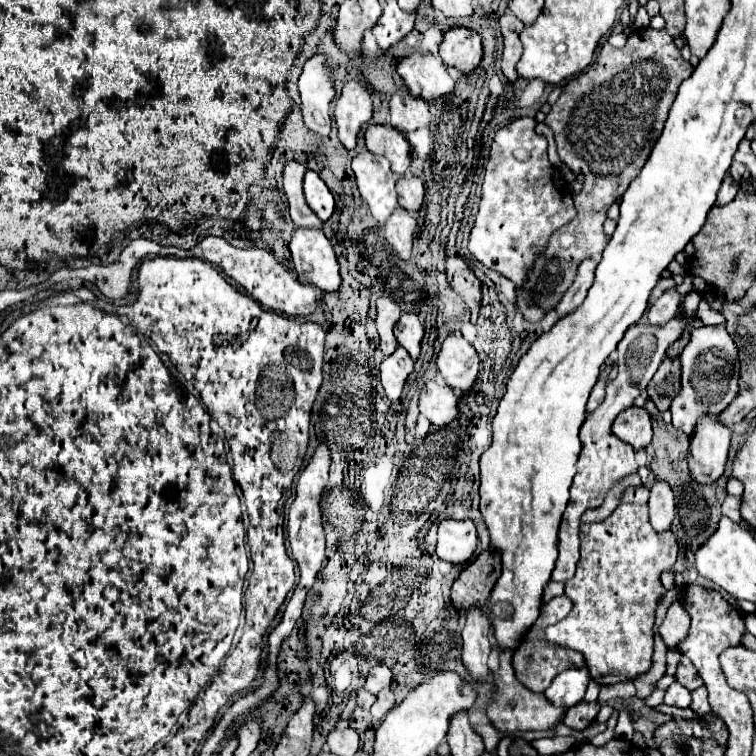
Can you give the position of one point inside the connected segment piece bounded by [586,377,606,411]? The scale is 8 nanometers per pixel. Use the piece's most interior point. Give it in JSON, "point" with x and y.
{"point":[597,395]}

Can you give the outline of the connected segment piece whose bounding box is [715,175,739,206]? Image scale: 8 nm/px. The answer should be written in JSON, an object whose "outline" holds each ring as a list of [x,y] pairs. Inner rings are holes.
{"outline":[[[727,175],[723,180],[715,205],[726,205],[730,203],[736,196],[739,190],[739,183],[736,183],[733,179],[730,178],[730,175]]]}

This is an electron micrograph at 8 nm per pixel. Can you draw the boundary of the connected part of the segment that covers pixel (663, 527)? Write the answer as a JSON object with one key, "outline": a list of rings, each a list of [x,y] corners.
{"outline":[[[656,481],[650,485],[650,523],[658,533],[670,531],[670,525],[676,517],[676,499],[668,483]]]}

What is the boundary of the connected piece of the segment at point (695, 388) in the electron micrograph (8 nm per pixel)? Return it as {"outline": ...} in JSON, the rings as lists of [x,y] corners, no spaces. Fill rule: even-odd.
{"outline":[[[724,325],[714,327],[698,327],[690,333],[690,343],[684,347],[680,355],[682,365],[682,387],[670,405],[672,425],[686,435],[694,433],[696,421],[700,415],[708,413],[708,405],[730,405],[738,395],[740,383],[740,359],[738,347],[728,335]]]}

